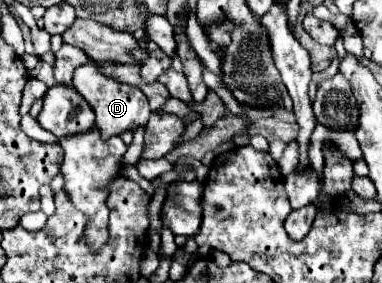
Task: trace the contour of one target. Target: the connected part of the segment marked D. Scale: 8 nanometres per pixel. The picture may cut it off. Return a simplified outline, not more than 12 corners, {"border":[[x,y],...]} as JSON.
{"border":[[94,61],[74,73],[102,139],[146,127],[138,87],[104,77]]}

